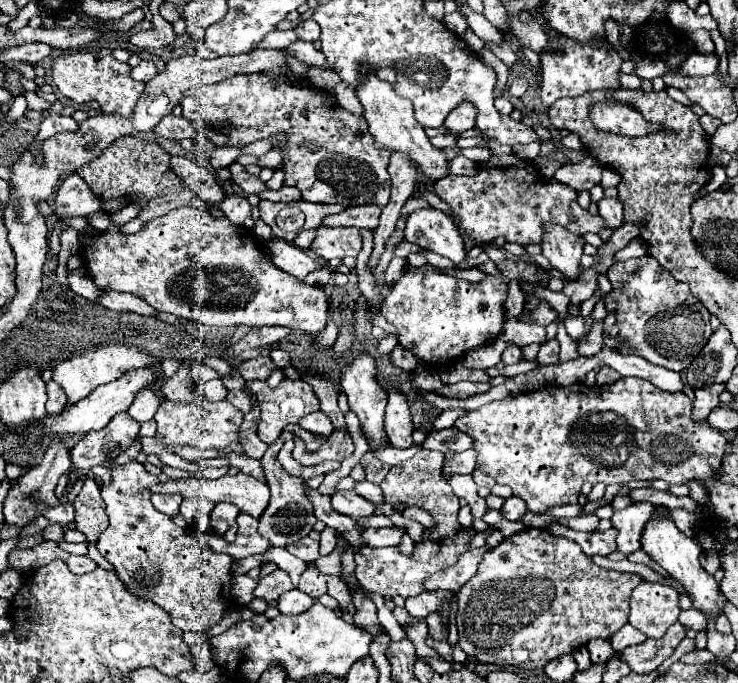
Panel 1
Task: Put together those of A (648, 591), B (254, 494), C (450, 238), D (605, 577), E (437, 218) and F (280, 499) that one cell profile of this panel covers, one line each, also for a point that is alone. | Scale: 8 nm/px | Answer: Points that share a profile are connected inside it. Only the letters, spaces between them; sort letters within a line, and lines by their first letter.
A
B
C E
D
F

